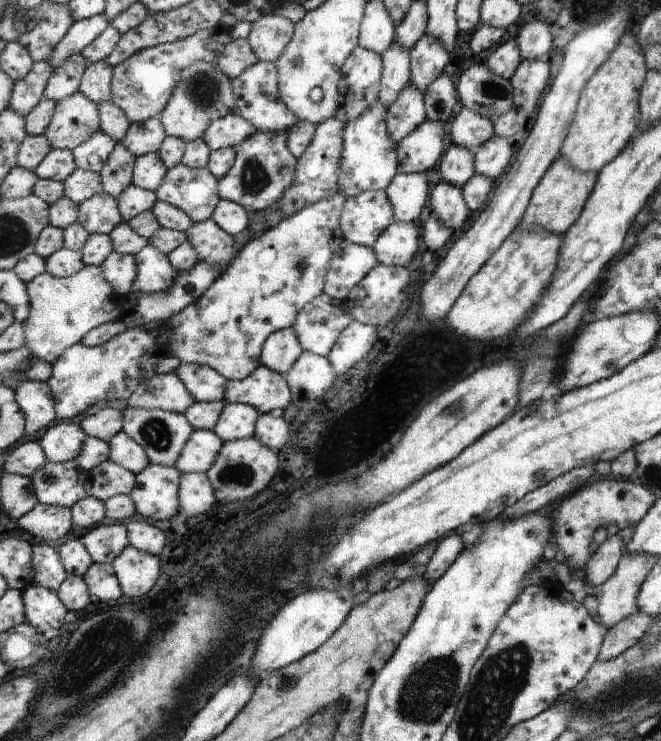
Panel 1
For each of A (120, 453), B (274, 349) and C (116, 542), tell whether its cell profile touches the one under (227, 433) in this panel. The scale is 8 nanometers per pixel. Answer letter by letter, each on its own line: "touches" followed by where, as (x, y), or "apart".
A: apart
B: apart
C: apart

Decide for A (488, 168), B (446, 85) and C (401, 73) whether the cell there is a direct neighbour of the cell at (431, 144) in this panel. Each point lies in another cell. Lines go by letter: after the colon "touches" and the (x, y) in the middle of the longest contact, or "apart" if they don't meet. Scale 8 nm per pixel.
A: apart
B: touches (435, 120)
C: apart

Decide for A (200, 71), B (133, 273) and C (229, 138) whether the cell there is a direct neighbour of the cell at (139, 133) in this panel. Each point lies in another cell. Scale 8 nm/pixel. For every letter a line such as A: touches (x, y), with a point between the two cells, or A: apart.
A: touches (165, 126)
B: apart
C: apart

